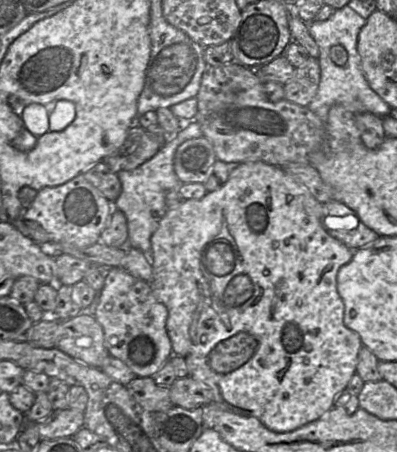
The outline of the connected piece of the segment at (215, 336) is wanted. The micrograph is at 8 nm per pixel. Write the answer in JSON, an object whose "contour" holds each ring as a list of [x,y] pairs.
{"contour":[[[246,162],[231,166],[228,180],[219,189],[207,192],[201,199],[183,200],[177,206],[168,208],[151,237],[151,288],[156,298],[168,310],[166,327],[173,355],[185,359],[188,376],[212,391],[213,402],[220,403],[225,411],[256,417],[271,431],[290,432],[322,418],[334,407],[336,398],[347,388],[356,373],[359,351],[363,346],[359,335],[344,325],[344,303],[337,291],[338,271],[352,256],[353,250],[333,237],[325,228],[323,204],[282,167],[265,162]]]}

